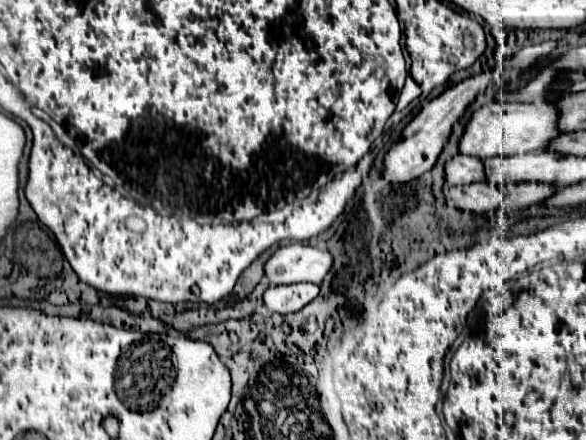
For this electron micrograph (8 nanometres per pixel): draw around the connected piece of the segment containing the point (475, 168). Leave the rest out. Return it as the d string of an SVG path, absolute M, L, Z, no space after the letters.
M456 154L444 166L444 180L450 186L480 182L482 178L484 178L484 174L482 174L482 160L472 158L472 156Z

